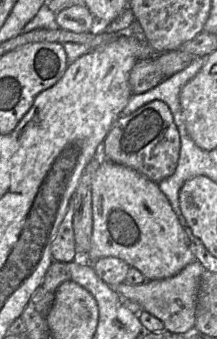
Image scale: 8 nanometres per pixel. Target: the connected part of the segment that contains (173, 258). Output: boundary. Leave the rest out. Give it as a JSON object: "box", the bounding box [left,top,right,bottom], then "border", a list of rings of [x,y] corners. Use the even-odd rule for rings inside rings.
{"box":[87,159,196,281],"border":[[[107,159],[102,161],[92,183],[92,216],[91,248],[87,255],[89,262],[103,257],[117,257],[138,269],[149,281],[172,277],[196,260],[185,230],[158,184],[132,168]]]}

